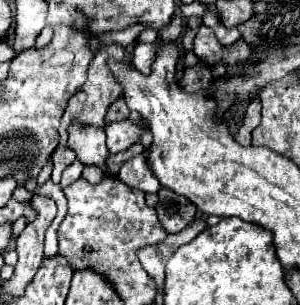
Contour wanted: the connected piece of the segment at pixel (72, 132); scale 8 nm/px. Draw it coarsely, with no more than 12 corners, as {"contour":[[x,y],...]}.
{"contour":[[86,124],[68,128],[68,148],[84,166],[106,176],[106,132]]}

